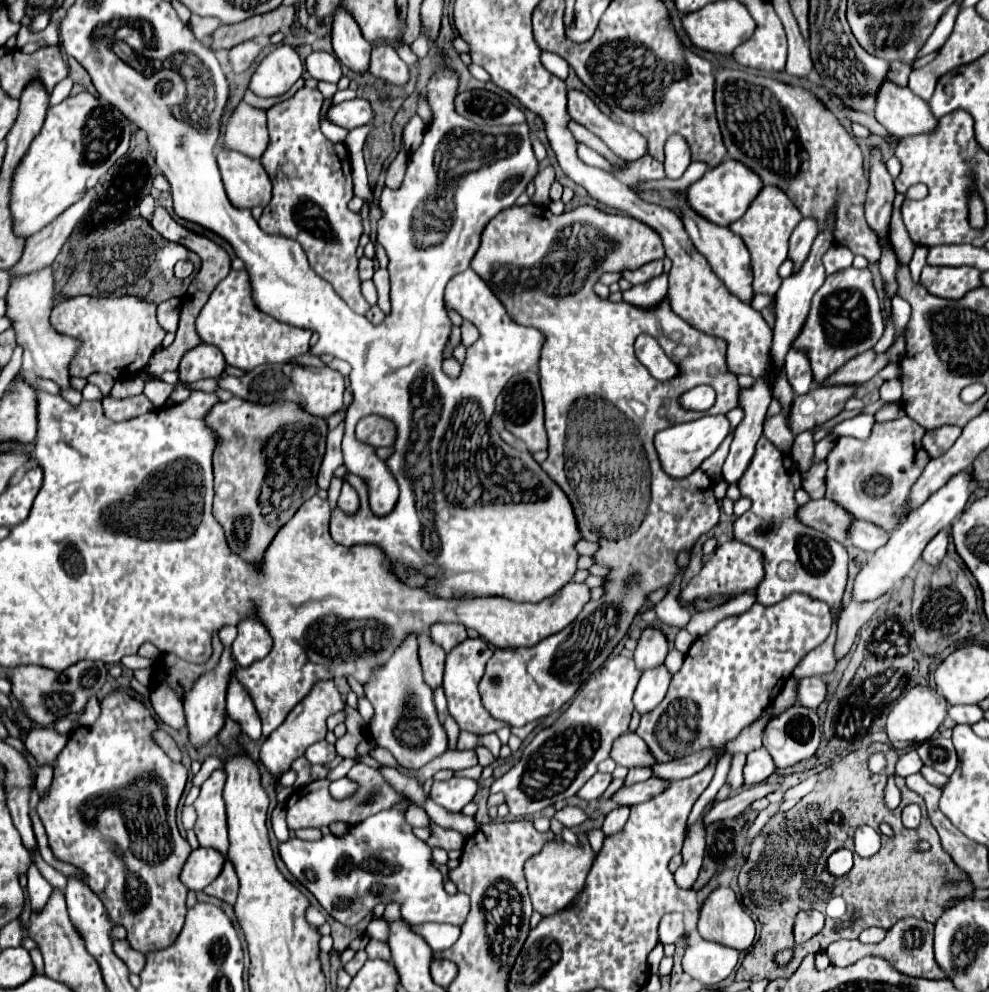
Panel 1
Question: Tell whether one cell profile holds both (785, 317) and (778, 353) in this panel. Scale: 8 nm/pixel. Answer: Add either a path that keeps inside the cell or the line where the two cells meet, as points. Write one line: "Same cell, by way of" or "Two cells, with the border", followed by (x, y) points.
Same cell, by way of (784, 335)

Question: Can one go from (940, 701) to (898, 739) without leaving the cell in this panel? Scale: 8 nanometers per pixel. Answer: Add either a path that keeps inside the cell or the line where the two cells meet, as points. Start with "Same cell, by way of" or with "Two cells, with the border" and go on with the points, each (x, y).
Same cell, by way of (921, 721)

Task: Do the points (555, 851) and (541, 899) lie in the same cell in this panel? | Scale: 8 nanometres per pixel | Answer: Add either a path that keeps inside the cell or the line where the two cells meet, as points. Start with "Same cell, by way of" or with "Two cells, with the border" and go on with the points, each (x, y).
Same cell, by way of (545, 875)

